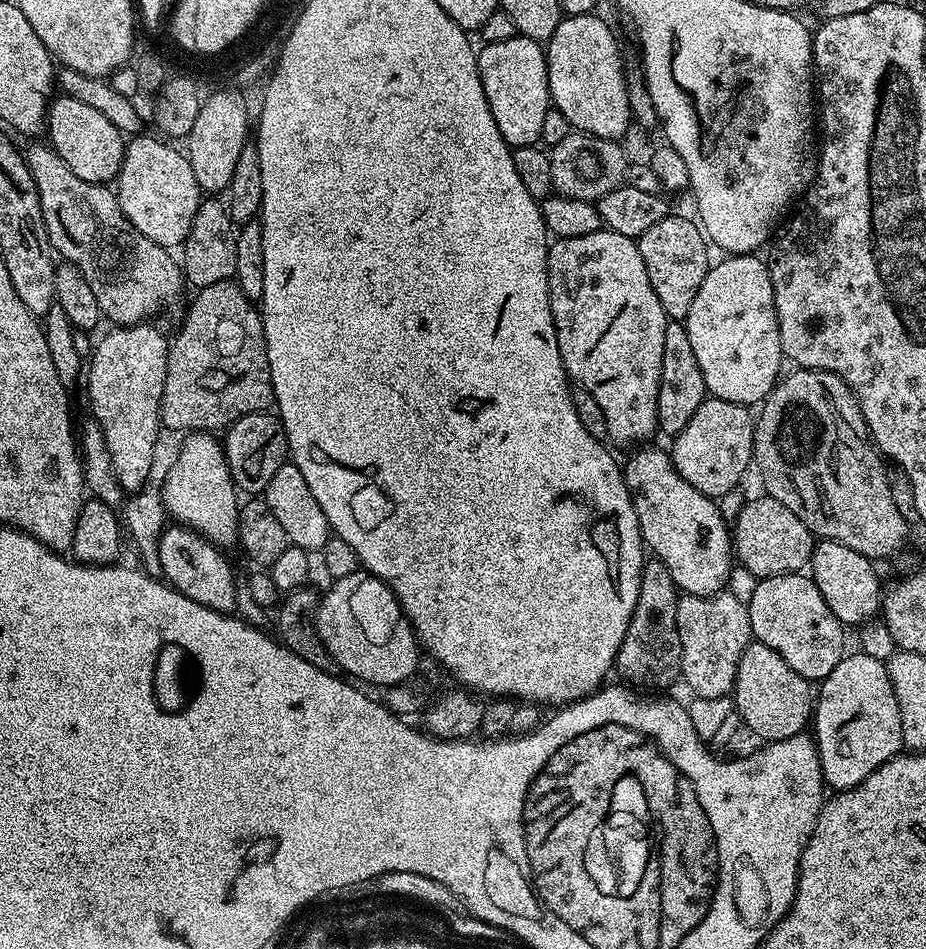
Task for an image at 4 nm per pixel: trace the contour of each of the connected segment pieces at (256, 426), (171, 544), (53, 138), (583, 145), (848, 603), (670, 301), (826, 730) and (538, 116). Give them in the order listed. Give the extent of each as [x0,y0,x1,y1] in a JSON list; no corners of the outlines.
[[222,411,289,494],[157,522,238,614],[46,94,125,185],[549,132,630,203],[810,540,882,626],[637,214,710,320],[814,650,904,792],[476,34,550,147]]

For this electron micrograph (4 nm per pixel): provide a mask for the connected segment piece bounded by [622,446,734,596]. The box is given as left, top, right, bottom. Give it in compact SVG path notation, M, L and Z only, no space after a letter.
M640 446L628 461L623 461L624 485L628 487L628 493L632 495L634 510L638 514L640 523L640 537L645 545L652 548L655 555L663 562L670 572L673 582L681 593L690 596L714 596L717 592L725 591L728 575L734 568L734 540L730 535L730 524L724 521L722 513L716 509L717 501L711 496L702 494L690 486L678 474L678 470L672 465L671 455L660 448L648 448L652 446Z

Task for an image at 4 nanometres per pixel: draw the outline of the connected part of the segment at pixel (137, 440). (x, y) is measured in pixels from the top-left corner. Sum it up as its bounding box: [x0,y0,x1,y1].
[86,322,170,494]

